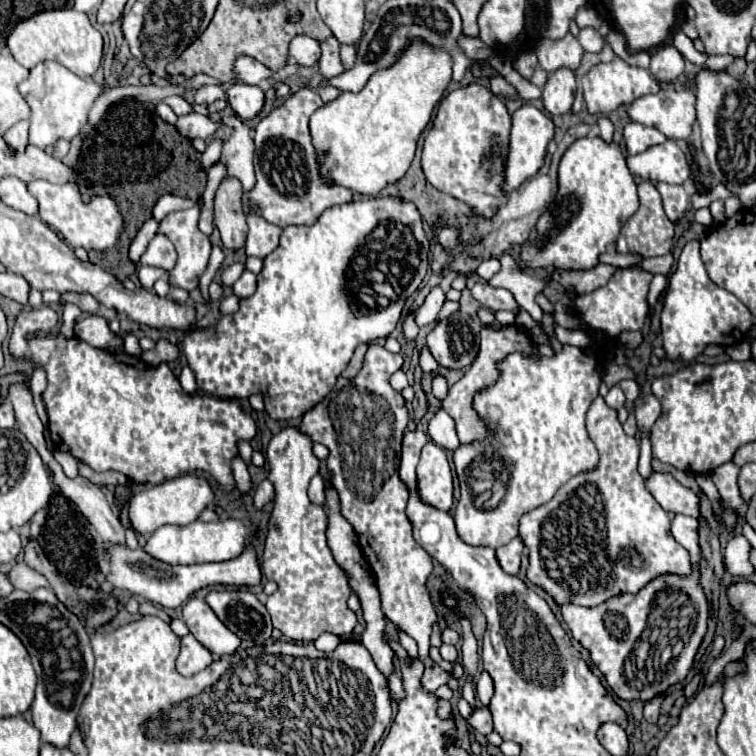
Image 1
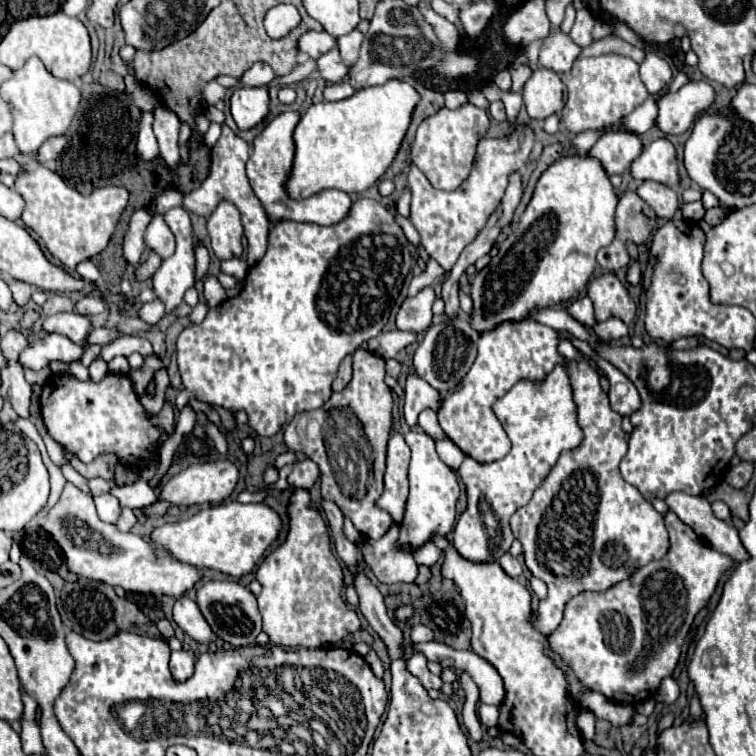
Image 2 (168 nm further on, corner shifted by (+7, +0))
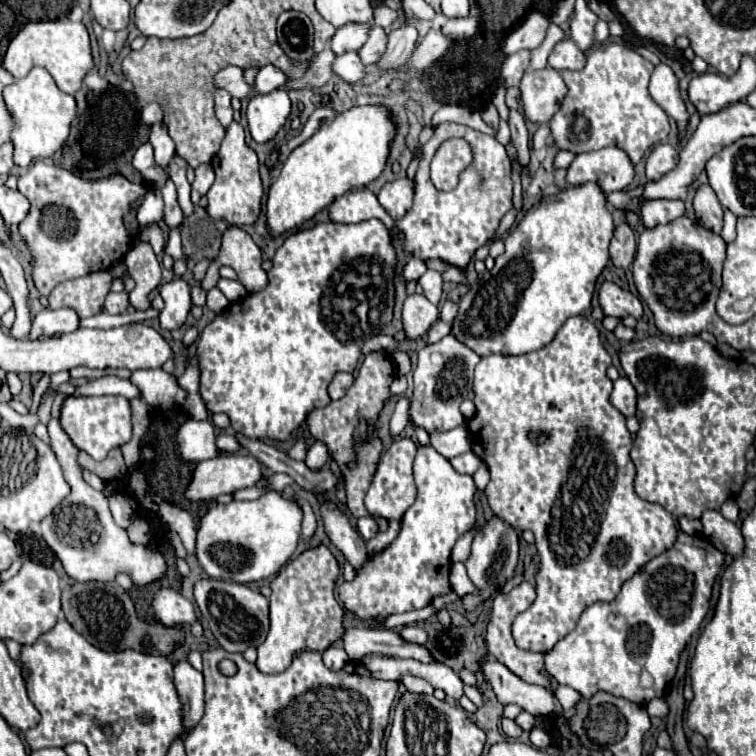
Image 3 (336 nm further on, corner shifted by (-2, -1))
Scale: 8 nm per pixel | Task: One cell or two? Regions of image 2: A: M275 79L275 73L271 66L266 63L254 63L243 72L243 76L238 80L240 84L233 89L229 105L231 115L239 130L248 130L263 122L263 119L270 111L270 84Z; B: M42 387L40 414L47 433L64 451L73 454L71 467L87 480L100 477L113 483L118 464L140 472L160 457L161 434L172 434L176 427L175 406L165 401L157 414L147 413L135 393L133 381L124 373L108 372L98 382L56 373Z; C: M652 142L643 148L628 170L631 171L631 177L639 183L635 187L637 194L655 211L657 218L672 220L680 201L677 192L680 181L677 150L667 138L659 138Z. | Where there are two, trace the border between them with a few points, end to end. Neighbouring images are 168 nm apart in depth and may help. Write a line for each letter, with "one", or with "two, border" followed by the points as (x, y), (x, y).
A: two, border (239, 85), (254, 86), (268, 87)
B: two, border (74, 456), (88, 463), (99, 454), (111, 452), (116, 456), (118, 463)
C: two, border (639, 183), (647, 179), (657, 180), (676, 189)

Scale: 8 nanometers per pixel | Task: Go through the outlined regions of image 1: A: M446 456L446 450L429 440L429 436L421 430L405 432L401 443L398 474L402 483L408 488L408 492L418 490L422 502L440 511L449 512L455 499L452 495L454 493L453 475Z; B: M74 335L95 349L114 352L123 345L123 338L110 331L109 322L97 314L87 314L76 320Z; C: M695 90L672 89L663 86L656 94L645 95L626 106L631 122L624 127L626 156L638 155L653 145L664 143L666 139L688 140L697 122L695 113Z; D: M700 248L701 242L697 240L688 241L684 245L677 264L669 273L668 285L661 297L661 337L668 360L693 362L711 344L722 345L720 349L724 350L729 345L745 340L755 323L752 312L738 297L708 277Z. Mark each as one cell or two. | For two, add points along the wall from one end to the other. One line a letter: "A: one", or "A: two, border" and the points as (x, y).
A: two, border (429, 440), (421, 448), (415, 468), (417, 489)
B: one
C: two, border (631, 121), (653, 126), (667, 138)
D: one

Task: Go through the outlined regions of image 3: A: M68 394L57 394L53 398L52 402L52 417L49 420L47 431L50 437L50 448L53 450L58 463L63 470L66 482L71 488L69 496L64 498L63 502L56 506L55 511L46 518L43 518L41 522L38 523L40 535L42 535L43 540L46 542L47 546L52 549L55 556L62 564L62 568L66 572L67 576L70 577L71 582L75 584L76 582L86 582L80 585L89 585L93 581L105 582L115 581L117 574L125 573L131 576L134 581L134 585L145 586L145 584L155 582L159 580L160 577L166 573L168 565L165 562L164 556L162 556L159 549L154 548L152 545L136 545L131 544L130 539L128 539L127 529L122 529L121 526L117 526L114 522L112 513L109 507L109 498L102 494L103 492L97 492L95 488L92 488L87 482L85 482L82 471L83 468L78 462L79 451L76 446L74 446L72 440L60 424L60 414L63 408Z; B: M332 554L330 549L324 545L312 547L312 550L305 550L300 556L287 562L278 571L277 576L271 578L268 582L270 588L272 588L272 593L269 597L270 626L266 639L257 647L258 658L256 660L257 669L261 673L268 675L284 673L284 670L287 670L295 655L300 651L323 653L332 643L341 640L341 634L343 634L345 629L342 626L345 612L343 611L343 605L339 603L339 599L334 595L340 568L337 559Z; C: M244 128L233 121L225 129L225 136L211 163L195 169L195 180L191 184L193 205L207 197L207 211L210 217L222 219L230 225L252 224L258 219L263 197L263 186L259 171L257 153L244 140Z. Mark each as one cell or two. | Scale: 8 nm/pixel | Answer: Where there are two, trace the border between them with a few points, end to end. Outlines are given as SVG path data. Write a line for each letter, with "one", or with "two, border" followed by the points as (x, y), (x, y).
A: one
B: one
C: two, border (209, 163), (214, 173), (214, 179), (206, 195)

